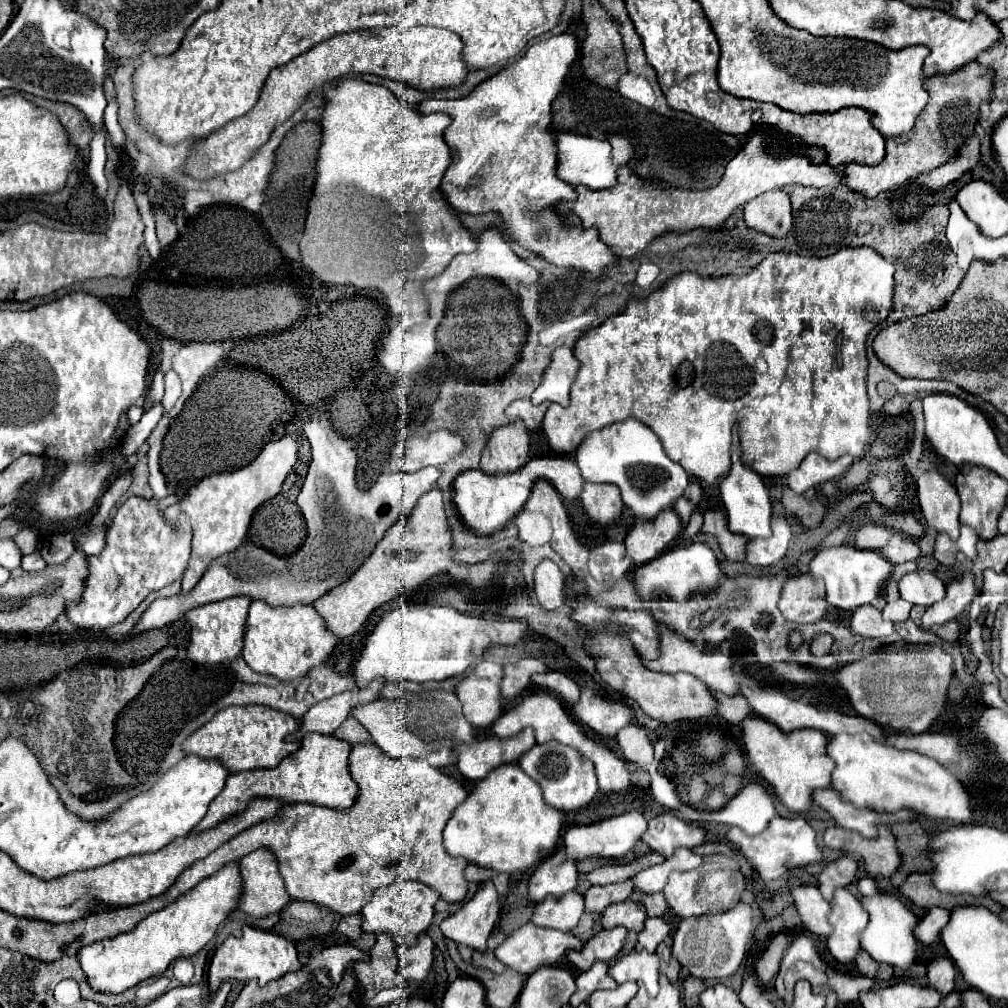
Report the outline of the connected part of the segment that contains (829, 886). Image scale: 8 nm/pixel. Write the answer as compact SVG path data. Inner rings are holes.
M841 856L835 862L827 864L817 876L817 886L823 898L831 902L835 888L847 888L855 880L855 872L857 872L857 860L851 856Z

